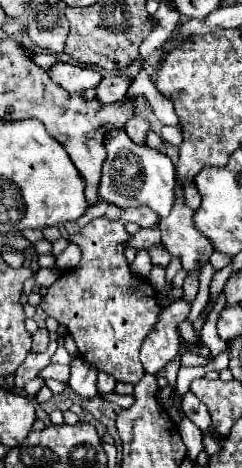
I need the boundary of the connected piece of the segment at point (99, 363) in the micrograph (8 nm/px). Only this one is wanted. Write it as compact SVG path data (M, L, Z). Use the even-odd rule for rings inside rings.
M108 216L92 220L78 234L70 236L68 240L80 246L82 260L44 292L42 310L68 328L84 360L100 372L114 376L118 382L136 384L144 376L138 360L140 346L154 330L162 308L148 296L148 282L130 274L124 258L124 242L128 238L130 234L124 230L124 224Z

